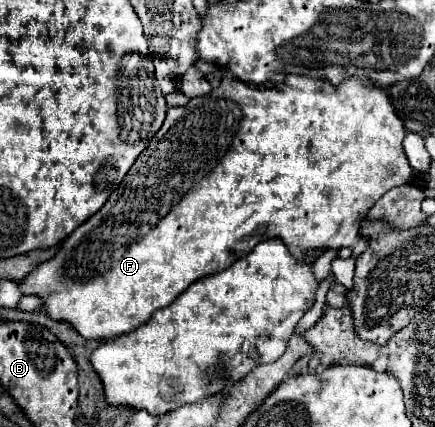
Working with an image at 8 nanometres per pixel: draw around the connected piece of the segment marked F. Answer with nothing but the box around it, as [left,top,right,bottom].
[22,73,414,339]

